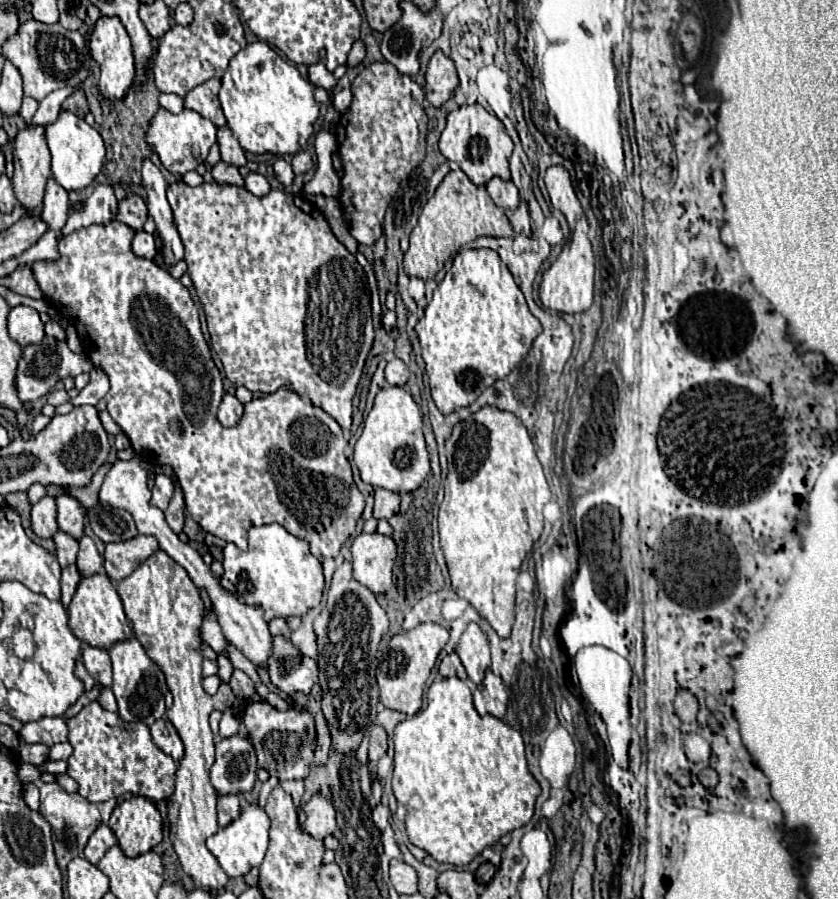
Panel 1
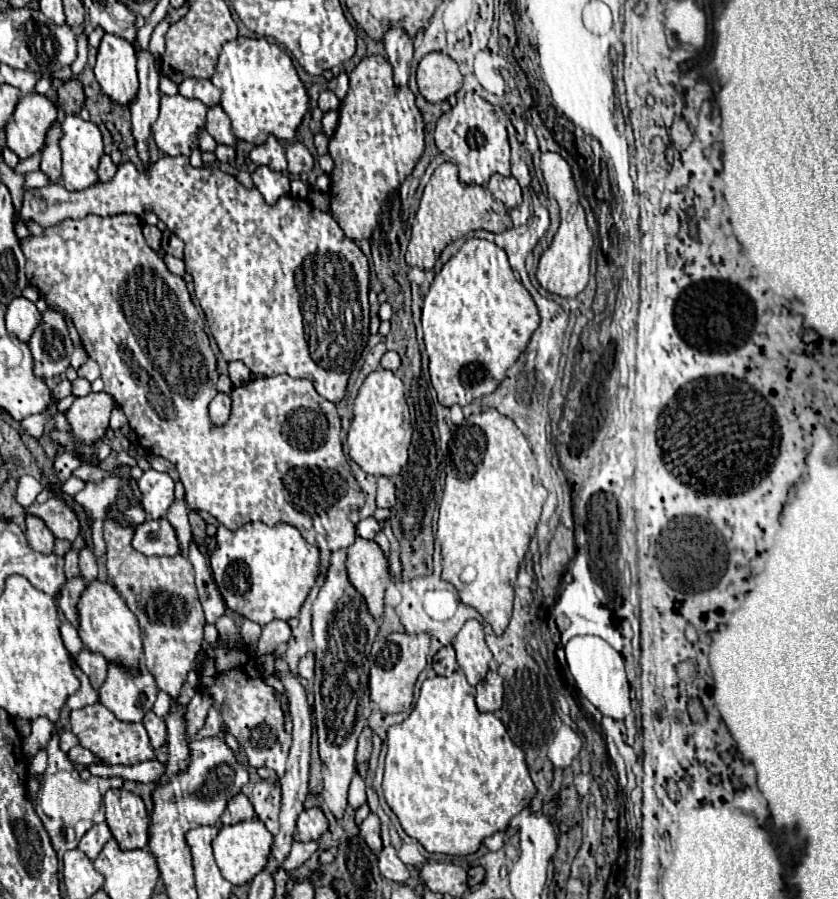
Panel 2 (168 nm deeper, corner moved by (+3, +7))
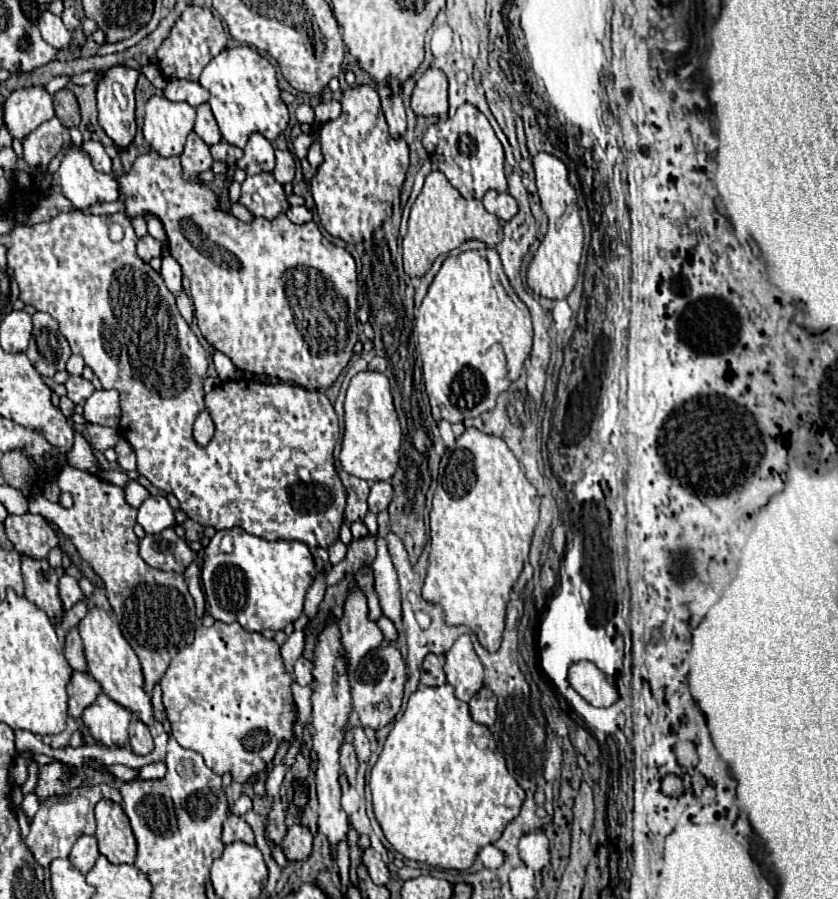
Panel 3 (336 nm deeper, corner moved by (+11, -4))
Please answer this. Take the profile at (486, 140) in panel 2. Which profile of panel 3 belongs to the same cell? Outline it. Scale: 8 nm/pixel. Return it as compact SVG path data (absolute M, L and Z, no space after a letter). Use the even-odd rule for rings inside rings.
M470 103L458 107L456 115L448 121L430 125L422 137L422 143L438 171L460 191L464 199L482 199L486 191L494 189L498 193L506 191L504 177L504 151L502 143L494 135L488 119Z

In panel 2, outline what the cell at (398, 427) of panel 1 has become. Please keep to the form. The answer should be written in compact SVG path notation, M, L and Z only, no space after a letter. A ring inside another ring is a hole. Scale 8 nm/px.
M390 370L372 372L356 400L354 400L354 420L348 430L350 458L372 476L398 476L408 464L408 448L412 444L412 424L410 410L404 398L402 380Z

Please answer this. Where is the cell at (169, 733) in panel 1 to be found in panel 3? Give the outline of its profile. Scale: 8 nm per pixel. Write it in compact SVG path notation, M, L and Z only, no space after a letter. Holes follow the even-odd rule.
M138 719L130 721L130 747L136 755L148 755L154 749L152 735L150 735L148 727Z

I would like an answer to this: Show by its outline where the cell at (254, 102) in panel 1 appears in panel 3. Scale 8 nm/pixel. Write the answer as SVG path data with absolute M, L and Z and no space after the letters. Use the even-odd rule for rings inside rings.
M240 45L220 51L202 71L200 85L210 91L208 103L218 121L224 141L236 147L244 147L248 137L256 131L272 141L288 127L288 109L280 99L276 71L252 47Z

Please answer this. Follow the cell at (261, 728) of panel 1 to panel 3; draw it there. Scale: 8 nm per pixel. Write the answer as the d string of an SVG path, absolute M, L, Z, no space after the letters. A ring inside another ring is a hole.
M214 621L212 627L200 625L196 629L192 645L182 649L168 665L162 685L162 701L172 723L172 733L176 741L190 751L204 757L206 765L216 773L230 773L236 783L246 783L252 775L266 771L272 763L278 743L292 741L292 725L296 723L296 711L292 705L292 675L286 673L280 645L272 639L262 637L262 633L250 633L238 623Z

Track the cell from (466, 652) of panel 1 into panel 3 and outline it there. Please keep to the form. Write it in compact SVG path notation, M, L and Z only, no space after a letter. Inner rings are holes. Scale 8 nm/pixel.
M470 635L458 637L452 649L446 653L444 673L446 673L448 683L454 687L456 697L466 703L484 685L482 683L484 671L482 671L480 659L474 653Z

